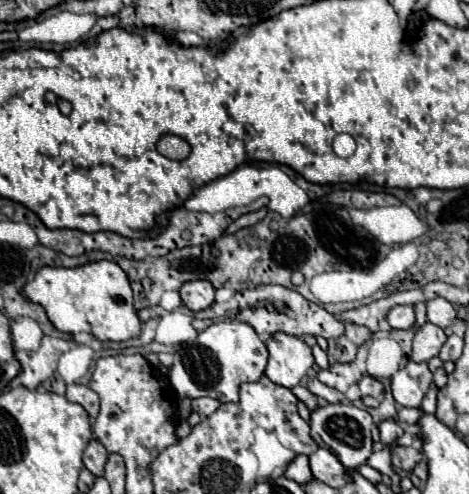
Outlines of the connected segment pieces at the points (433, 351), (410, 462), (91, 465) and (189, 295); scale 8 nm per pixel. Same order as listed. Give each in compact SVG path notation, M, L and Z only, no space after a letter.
M425 322L417 332L415 332L415 338L413 338L413 360L415 362L429 362L433 356L439 354L441 346L445 344L447 336L445 332L431 324L431 322Z
M391 446L393 448L393 466L411 472L415 464L423 458L423 452L411 448L411 446Z
M91 440L83 452L83 464L93 476L103 476L103 468L105 468L107 458L109 458L109 452L97 440Z
M207 280L185 282L185 284L179 288L179 294L181 294L183 304L185 304L189 310L193 310L193 312L205 310L205 308L209 308L209 306L215 302L215 288L213 288L211 282L207 282Z

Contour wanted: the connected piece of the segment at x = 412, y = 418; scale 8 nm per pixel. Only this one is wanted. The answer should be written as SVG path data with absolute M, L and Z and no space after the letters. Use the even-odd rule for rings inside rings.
M399 406L397 412L399 412L397 418L405 420L405 422L409 422L409 424L419 422L419 414L423 414L423 410L417 410L417 408L403 408L403 406Z

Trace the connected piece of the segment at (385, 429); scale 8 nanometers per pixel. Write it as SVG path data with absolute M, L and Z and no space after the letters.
M385 420L379 424L379 430L381 430L381 442L387 446L387 444L393 444L399 436L403 436L403 428L395 422L395 420Z

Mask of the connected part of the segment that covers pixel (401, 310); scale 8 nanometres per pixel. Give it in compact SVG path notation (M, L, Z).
M395 306L391 308L391 312L387 314L387 322L391 328L399 328L399 330L409 330L415 324L415 312L413 306Z

